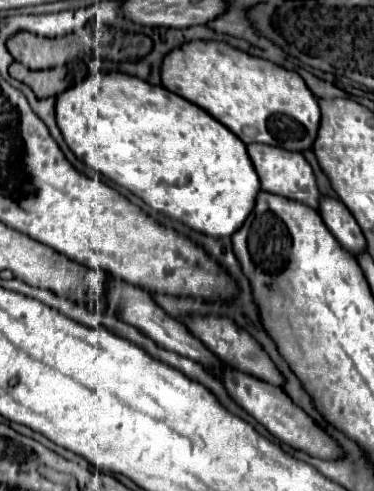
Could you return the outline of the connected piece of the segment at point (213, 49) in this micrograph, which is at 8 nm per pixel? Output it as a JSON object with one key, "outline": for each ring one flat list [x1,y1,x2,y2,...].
{"outline":[[188,41,170,51,160,69,162,85,206,109,246,145,266,143,288,151,310,149,320,125,318,99,296,71,252,57,224,41]]}

